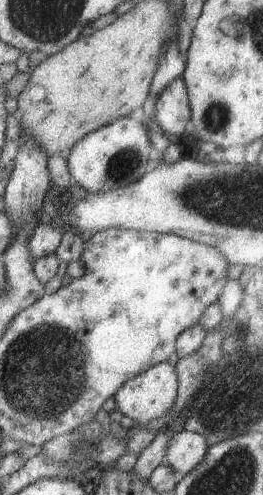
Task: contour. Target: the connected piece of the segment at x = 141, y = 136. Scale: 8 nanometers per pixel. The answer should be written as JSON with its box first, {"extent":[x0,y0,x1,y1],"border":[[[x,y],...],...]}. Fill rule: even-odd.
{"extent":[66,115,153,193],"border":[[[126,115],[85,134],[66,155],[69,175],[88,193],[116,190],[136,182],[153,161],[146,125]]]}

